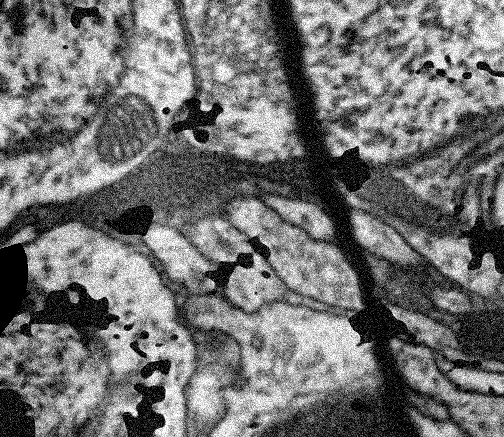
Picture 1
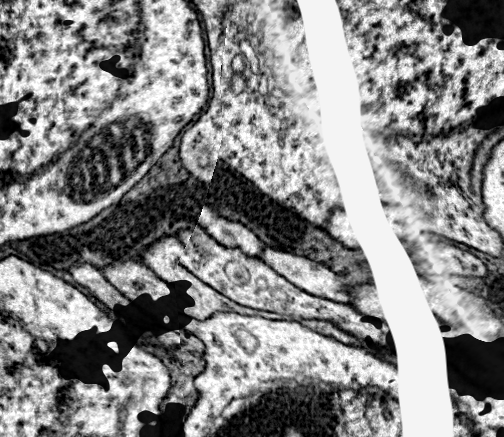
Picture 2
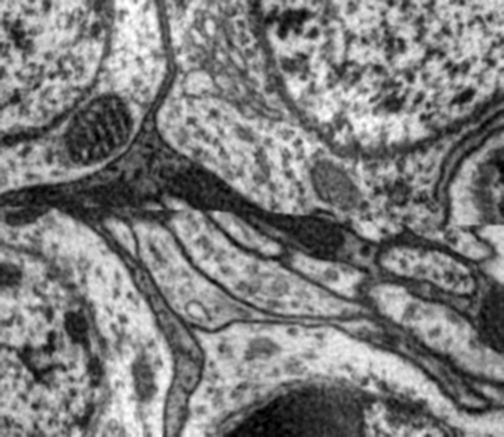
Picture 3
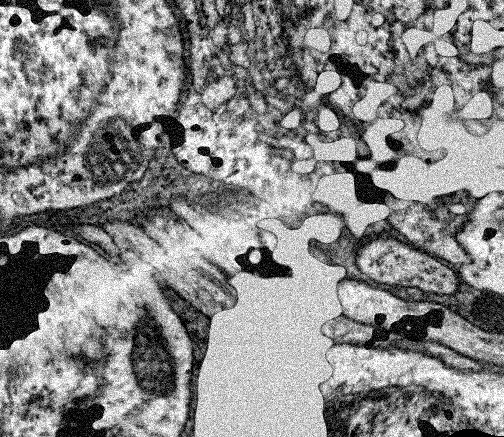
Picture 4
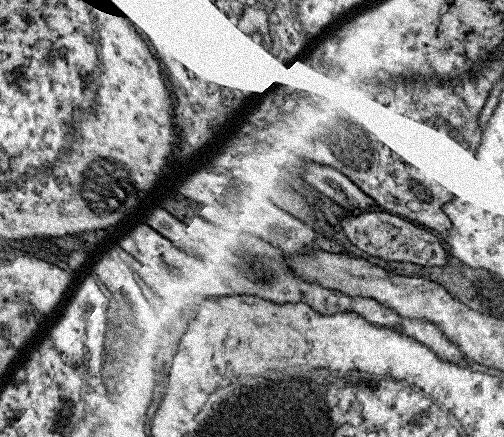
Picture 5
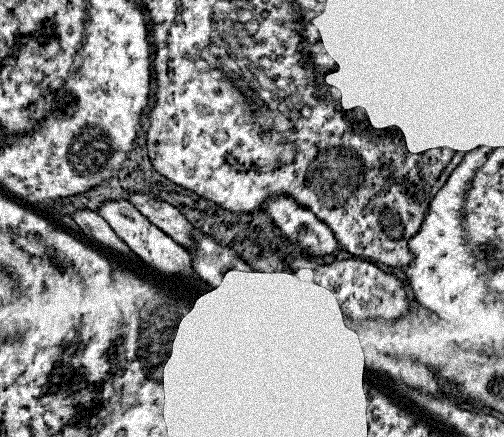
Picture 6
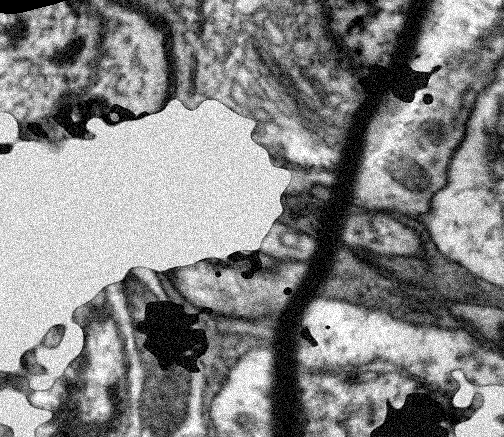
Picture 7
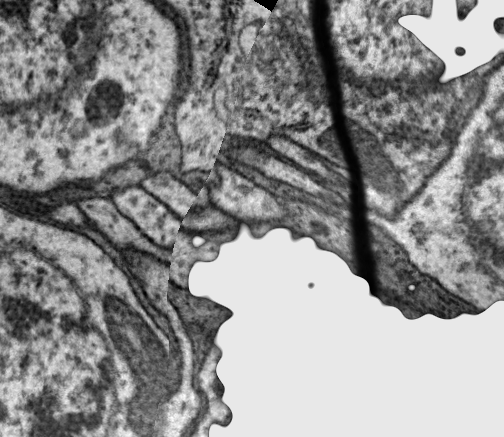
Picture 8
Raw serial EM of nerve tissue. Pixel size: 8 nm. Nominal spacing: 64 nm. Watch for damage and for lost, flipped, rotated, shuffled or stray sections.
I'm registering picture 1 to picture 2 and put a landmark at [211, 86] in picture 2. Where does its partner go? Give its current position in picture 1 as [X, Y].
[195, 74]

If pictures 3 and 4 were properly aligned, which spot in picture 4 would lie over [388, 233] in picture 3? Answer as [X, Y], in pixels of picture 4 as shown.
[380, 231]

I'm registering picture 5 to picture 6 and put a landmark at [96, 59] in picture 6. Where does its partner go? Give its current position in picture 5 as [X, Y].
[104, 96]

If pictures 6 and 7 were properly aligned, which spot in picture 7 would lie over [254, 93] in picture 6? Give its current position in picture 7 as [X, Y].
[287, 91]

